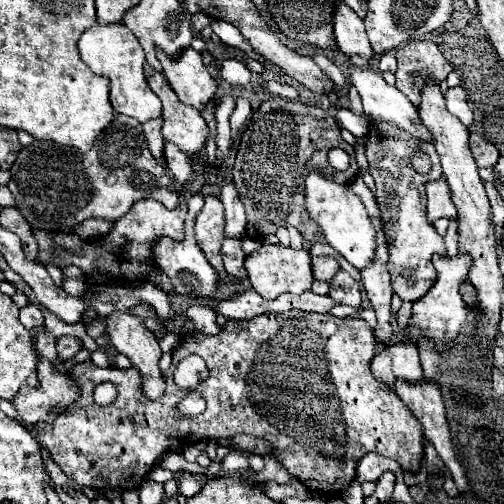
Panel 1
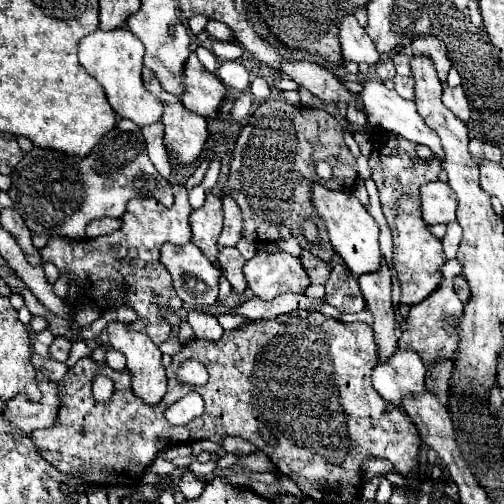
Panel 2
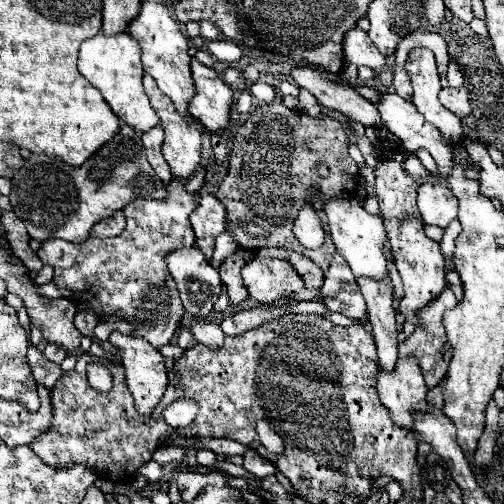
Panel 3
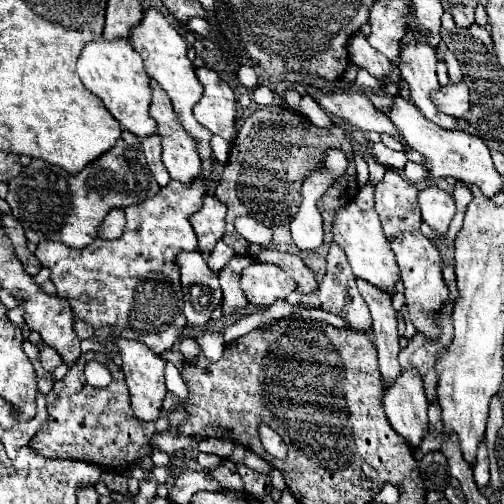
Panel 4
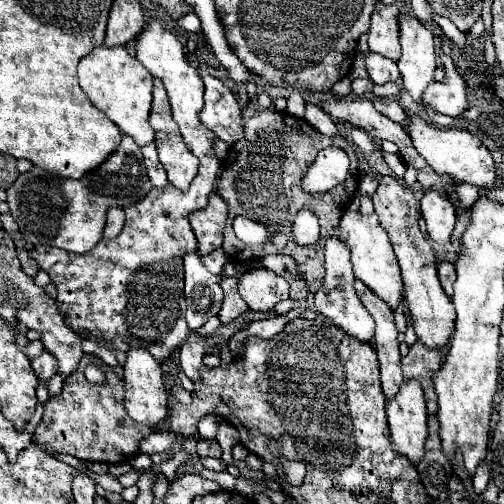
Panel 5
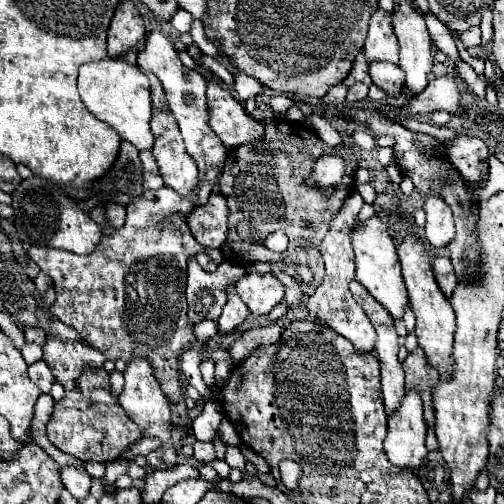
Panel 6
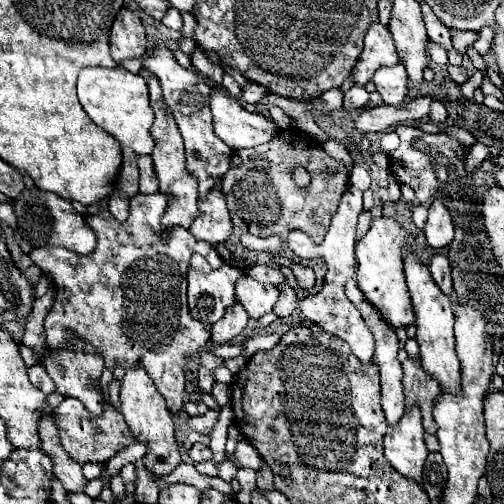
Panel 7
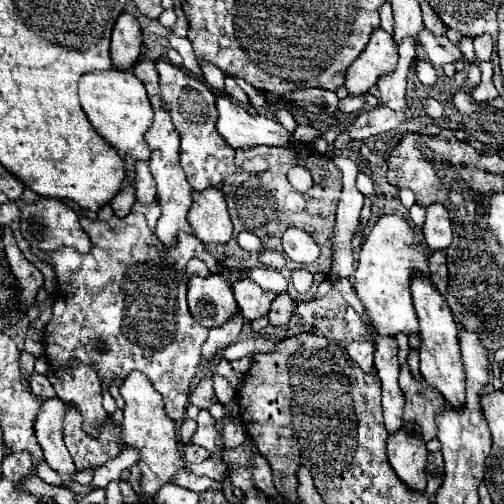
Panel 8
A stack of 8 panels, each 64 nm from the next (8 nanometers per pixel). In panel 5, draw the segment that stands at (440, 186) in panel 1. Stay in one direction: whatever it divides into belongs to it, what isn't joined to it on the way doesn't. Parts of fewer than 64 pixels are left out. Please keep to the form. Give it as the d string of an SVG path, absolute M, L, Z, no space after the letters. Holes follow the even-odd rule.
M428 190L424 192L420 204L422 204L422 218L426 220L428 226L428 236L440 244L448 242L456 222L456 214L450 198L436 190Z

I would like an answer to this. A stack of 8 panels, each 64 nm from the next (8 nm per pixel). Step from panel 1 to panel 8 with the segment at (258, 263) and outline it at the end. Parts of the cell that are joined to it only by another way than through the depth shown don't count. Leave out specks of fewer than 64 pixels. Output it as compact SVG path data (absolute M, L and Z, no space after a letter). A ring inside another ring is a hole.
M250 278L236 280L232 284L232 288L234 288L234 298L238 302L238 308L240 308L240 312L244 314L246 320L256 320L260 316L266 316L270 312L274 298L276 298L274 292L262 290Z

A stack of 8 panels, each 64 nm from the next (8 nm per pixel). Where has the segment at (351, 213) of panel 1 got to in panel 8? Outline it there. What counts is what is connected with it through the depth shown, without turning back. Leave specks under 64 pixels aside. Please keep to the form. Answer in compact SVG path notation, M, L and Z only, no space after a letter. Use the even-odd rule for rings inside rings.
M382 216L364 238L358 252L358 268L354 272L354 288L358 298L364 304L372 326L382 336L418 332L418 320L410 298L412 272L428 274L428 254L418 244L416 234L406 220L400 216Z

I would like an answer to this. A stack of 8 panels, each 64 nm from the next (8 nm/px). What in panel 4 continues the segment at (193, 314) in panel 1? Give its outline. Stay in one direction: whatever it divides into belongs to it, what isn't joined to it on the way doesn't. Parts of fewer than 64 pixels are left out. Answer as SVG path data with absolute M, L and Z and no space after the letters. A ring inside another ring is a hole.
M202 332L202 334L198 334L196 342L200 344L204 356L206 356L210 362L220 360L222 350L224 350L224 336L222 336L220 332Z

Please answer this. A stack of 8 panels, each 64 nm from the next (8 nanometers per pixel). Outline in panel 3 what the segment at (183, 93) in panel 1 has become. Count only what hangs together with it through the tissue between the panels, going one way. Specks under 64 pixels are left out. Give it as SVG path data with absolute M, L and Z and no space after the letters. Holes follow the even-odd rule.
M196 58L190 62L196 96L188 102L188 112L198 118L210 132L220 132L228 126L232 90L222 82L216 70L202 66Z

